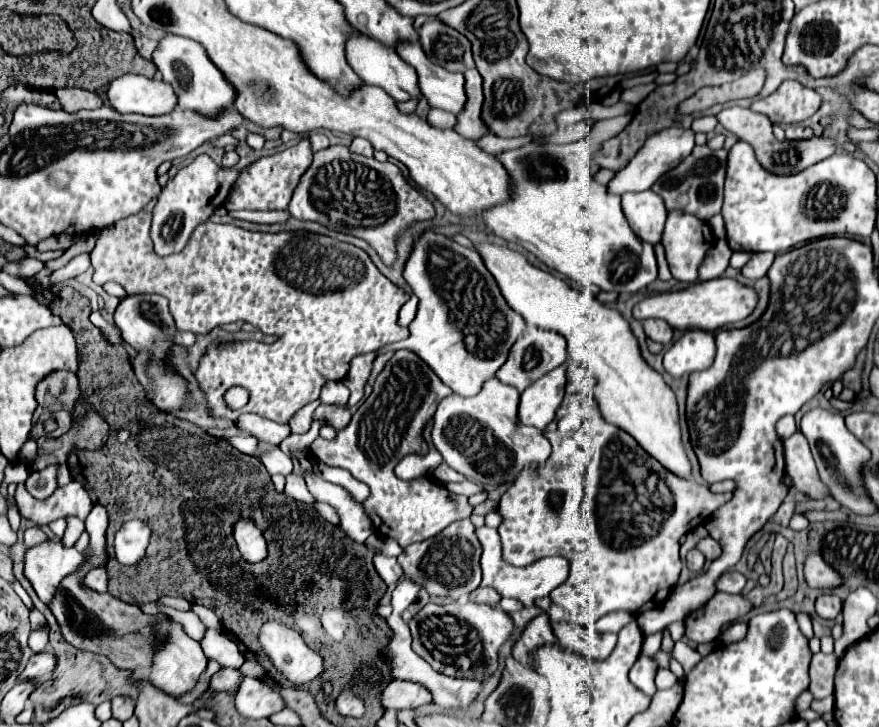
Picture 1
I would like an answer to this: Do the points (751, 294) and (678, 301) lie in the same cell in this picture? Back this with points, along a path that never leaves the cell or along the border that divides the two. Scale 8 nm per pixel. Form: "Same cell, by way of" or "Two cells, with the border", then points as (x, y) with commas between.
Same cell, by way of (748, 293)

